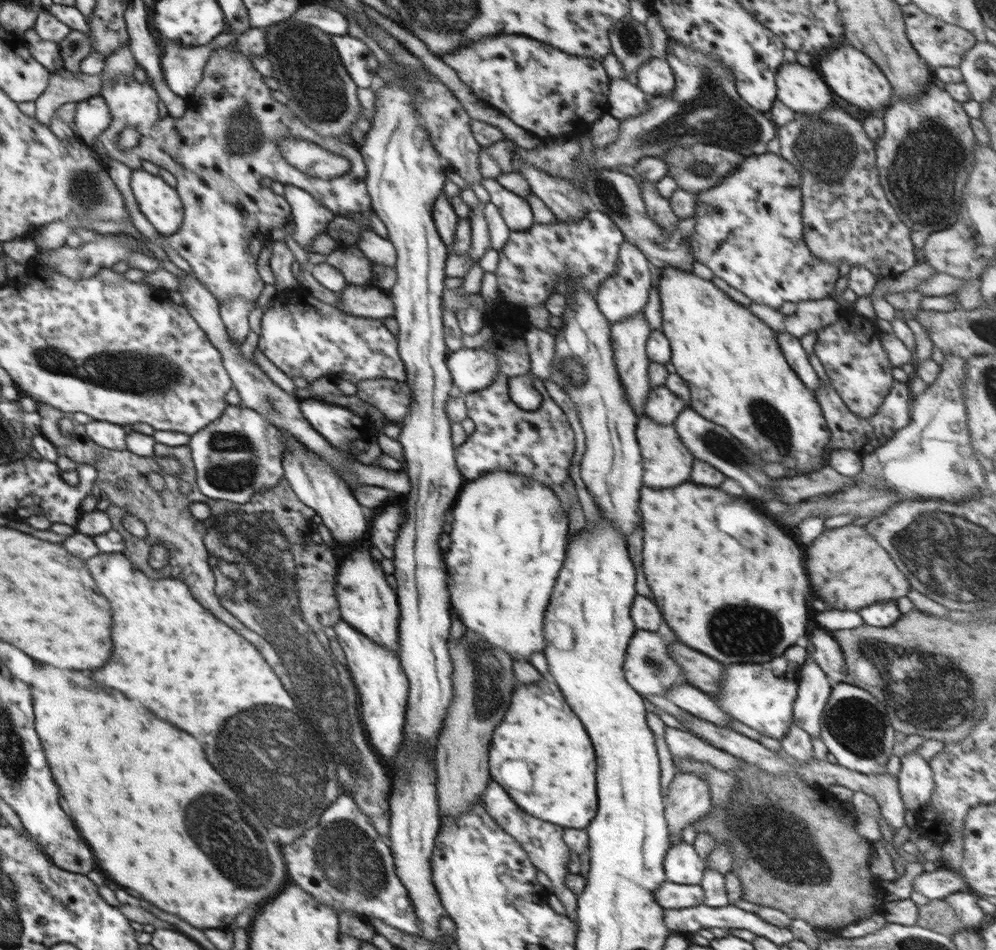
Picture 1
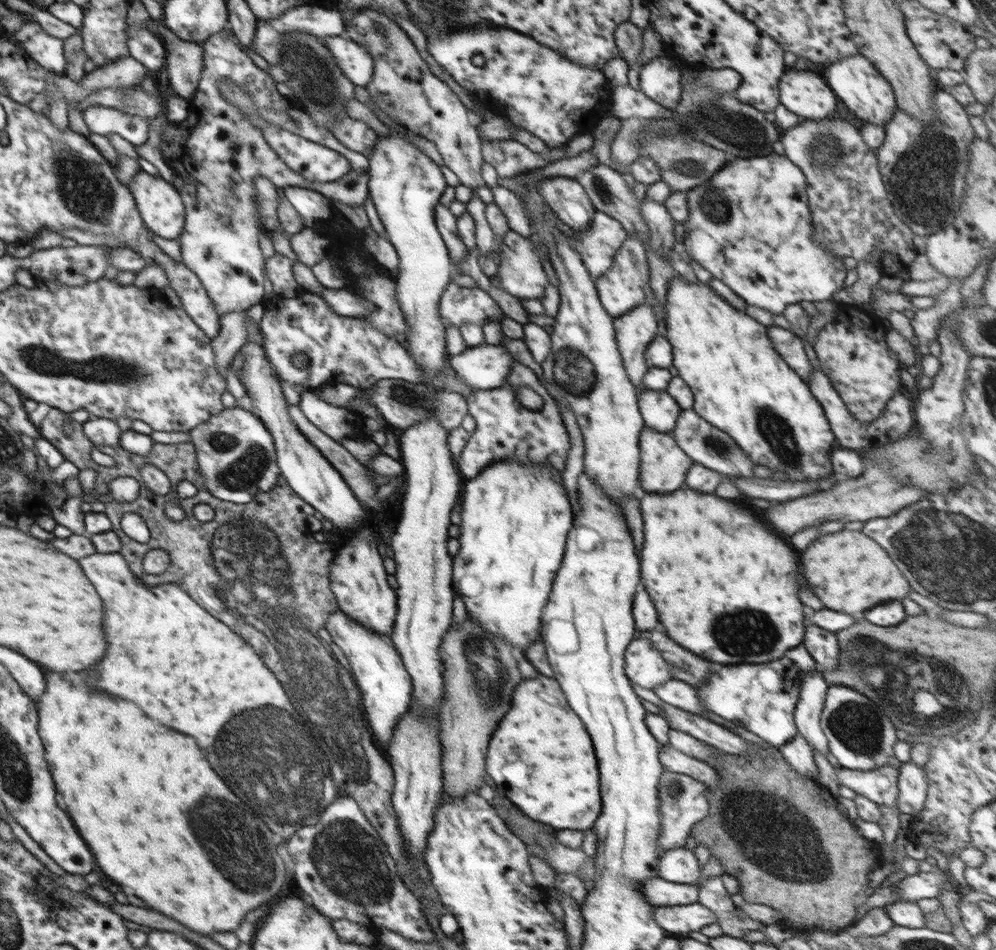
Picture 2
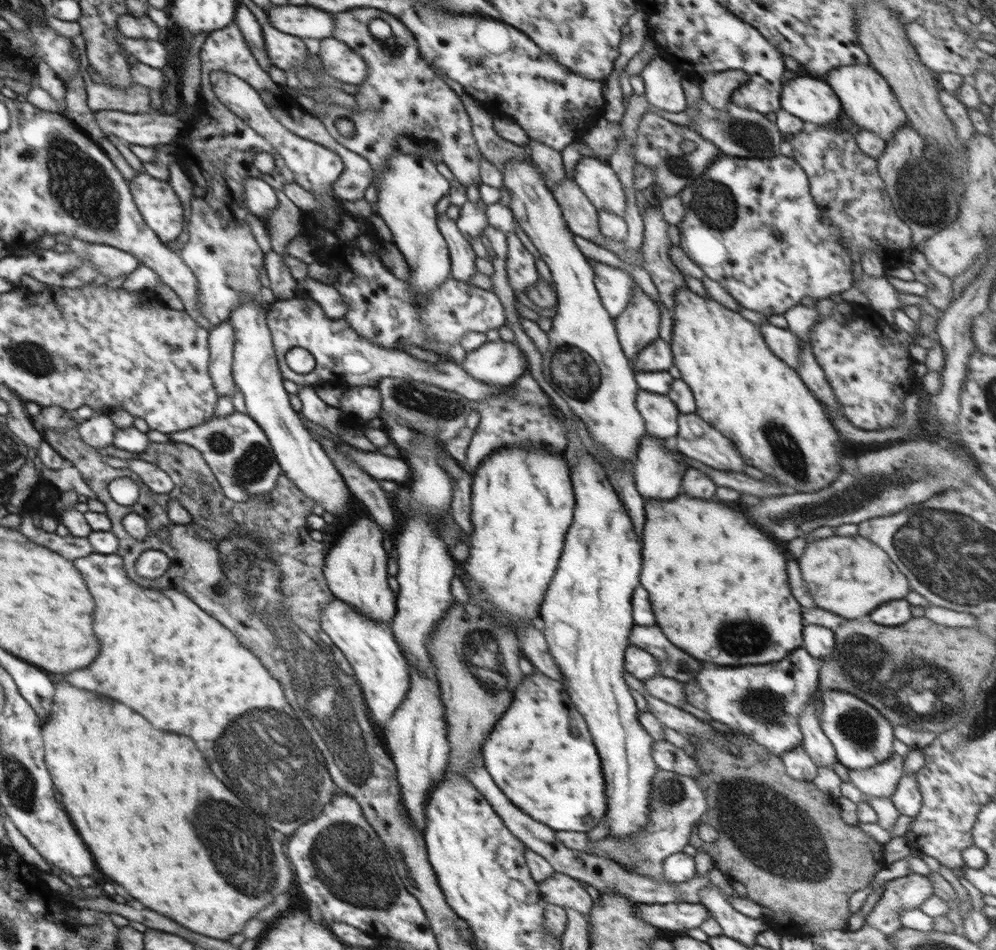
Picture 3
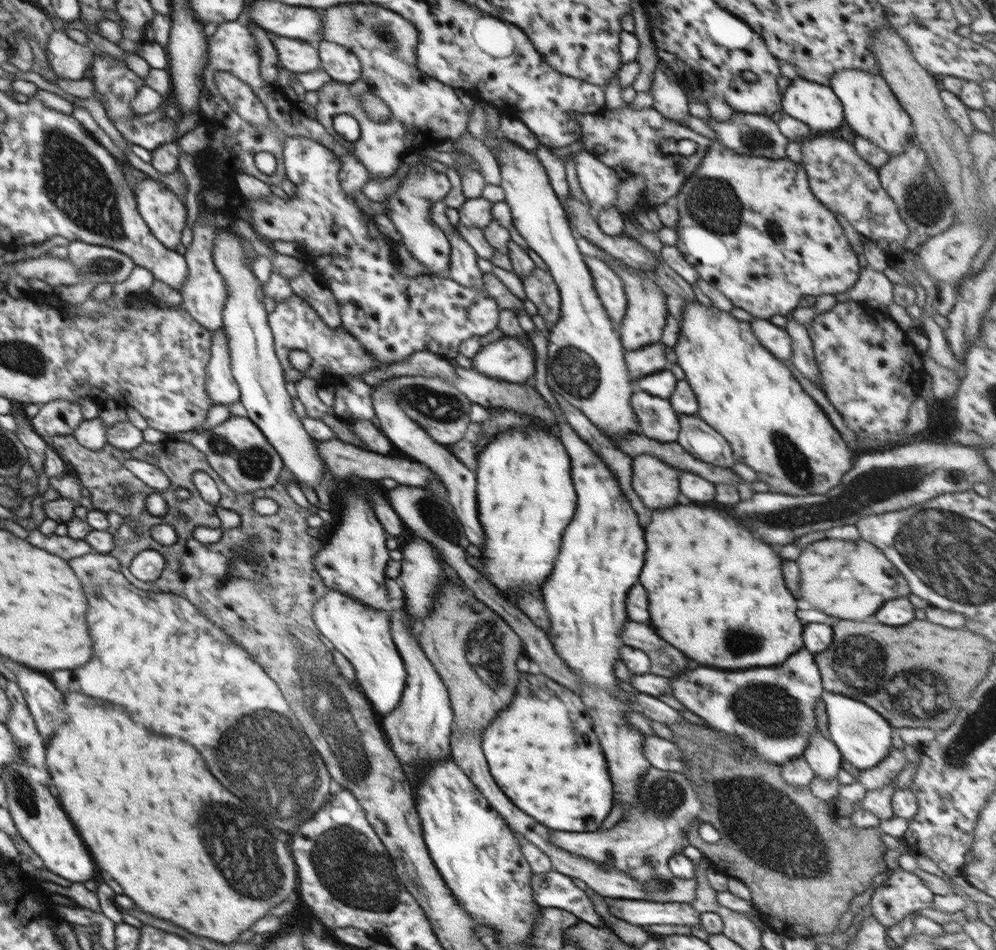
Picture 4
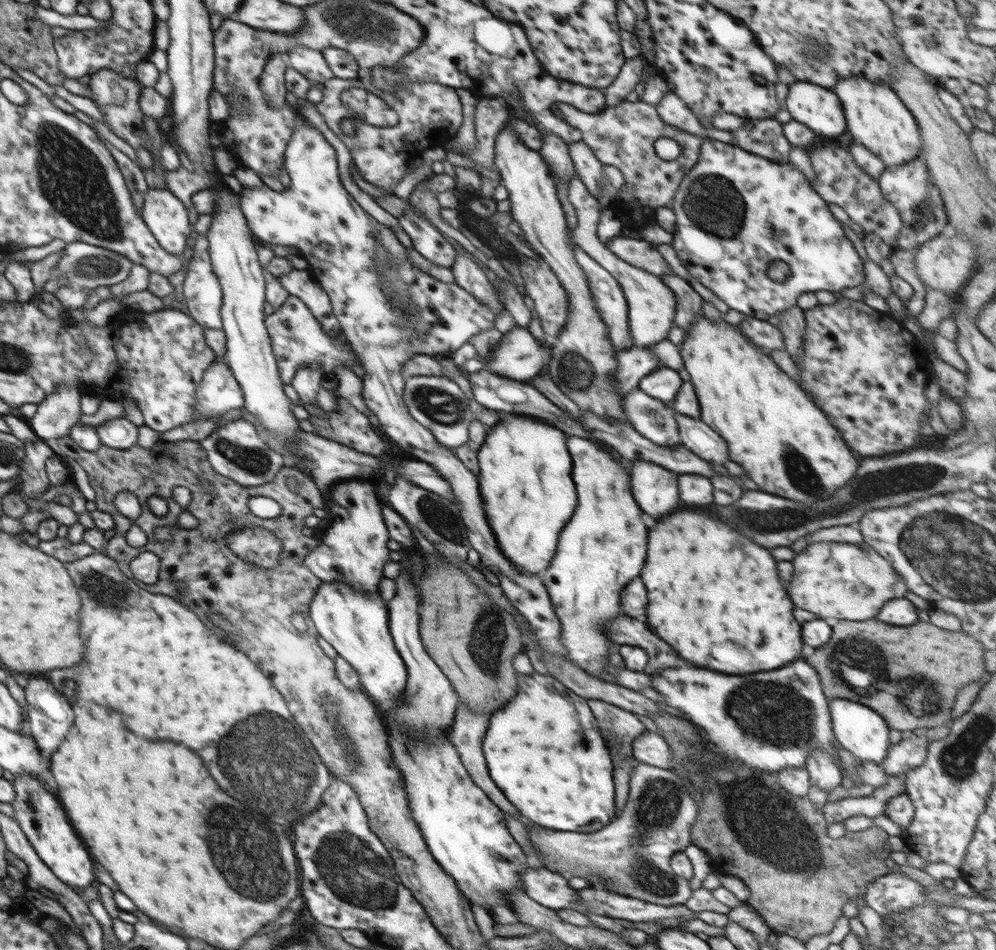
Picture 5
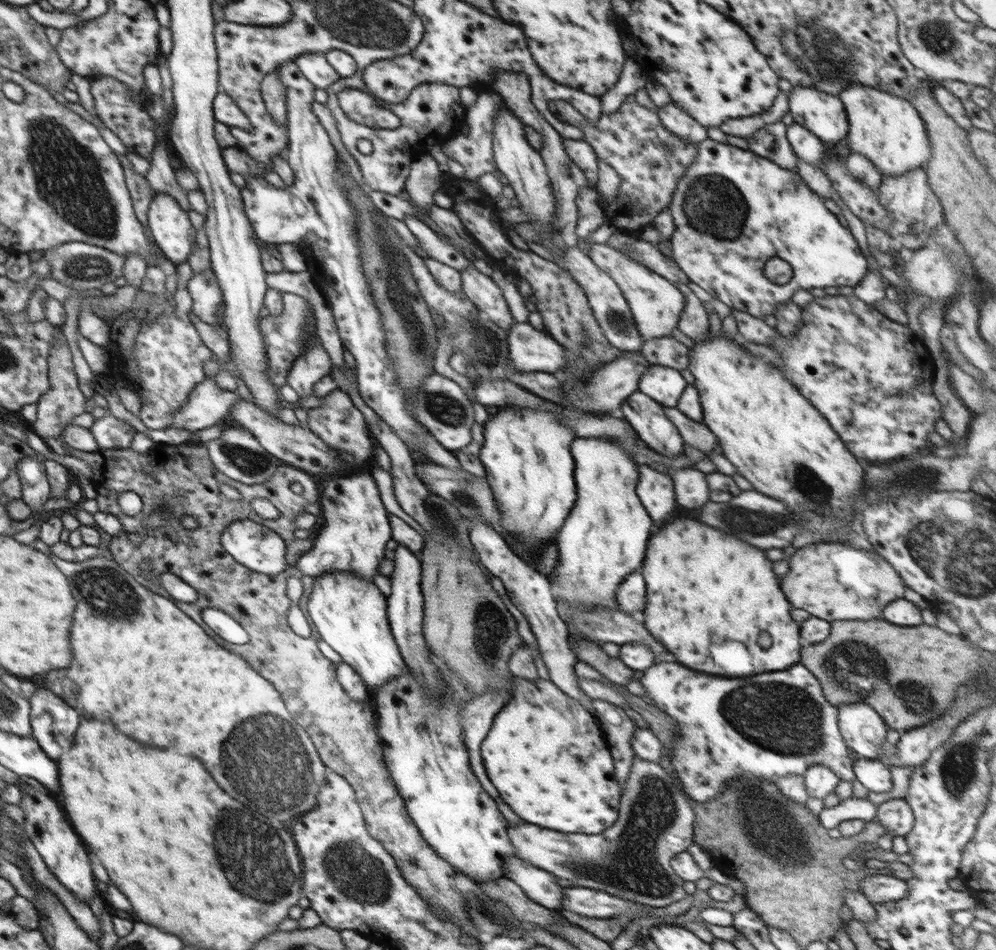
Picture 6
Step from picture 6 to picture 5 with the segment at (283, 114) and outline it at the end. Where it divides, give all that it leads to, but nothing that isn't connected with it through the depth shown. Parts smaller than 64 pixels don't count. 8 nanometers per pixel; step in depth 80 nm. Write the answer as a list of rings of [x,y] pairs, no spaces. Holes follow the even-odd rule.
[[[273,52],[264,67],[259,84],[264,97],[272,105],[272,109],[281,109],[287,104],[285,88],[285,71],[288,64],[284,54]]]

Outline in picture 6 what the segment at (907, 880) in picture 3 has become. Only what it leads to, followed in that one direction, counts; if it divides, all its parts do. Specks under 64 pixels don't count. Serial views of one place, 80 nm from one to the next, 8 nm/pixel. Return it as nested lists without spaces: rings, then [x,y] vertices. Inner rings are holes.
[[[888,874],[866,875],[859,880],[860,891],[872,905],[903,899],[909,891],[909,883]]]

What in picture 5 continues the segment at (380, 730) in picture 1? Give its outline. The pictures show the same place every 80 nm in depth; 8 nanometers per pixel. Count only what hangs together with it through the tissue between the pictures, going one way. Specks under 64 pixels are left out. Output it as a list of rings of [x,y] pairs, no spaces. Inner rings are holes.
[[[344,582],[323,583],[316,596],[312,597],[309,604],[309,616],[317,635],[322,636],[329,642],[346,662],[352,665],[359,676],[362,692],[382,710],[388,710],[391,702],[400,692],[405,691],[408,680],[408,669],[402,660],[400,653],[396,650],[392,635],[389,631],[389,613],[386,602],[379,594],[366,596],[362,592],[352,590],[350,584]]]

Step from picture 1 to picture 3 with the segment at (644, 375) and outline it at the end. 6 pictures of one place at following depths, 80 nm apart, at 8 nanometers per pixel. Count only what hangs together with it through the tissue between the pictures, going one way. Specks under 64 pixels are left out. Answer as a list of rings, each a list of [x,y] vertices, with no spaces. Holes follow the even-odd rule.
[[[639,285],[633,288],[630,304],[615,318],[617,337],[633,368],[636,356],[659,338],[660,309],[658,304]]]

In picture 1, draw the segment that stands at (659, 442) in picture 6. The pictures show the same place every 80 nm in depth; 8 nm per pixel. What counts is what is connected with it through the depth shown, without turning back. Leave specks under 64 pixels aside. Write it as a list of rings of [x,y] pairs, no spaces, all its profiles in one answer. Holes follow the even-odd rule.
[[[658,386],[648,393],[643,415],[660,424],[673,424],[680,412],[686,408],[689,408],[686,400],[676,396],[665,386]]]

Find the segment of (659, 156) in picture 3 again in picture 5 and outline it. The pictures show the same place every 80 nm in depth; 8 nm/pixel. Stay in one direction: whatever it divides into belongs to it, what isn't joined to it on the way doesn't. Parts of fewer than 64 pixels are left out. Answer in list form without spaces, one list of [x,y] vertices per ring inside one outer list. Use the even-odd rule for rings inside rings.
[[[640,100],[623,101],[614,107],[605,108],[602,113],[592,115],[585,114],[568,104],[556,105],[554,110],[557,116],[580,130],[581,142],[584,142],[603,164],[616,166],[621,170],[625,184],[634,186],[634,205],[638,211],[634,223],[638,222],[641,225],[646,225],[654,219],[659,207],[670,205],[684,175],[696,164],[705,139],[666,124],[660,119],[655,106]],[[658,138],[672,138],[680,146],[684,146],[680,158],[662,160],[652,146]]]

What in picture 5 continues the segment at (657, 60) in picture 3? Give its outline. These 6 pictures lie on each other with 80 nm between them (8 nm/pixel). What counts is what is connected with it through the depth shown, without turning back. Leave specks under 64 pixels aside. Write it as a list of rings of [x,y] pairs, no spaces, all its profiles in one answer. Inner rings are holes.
[[[668,90],[665,93],[655,108],[660,119],[666,124],[675,126],[688,134],[702,137],[703,126],[700,124],[698,118],[672,90]]]

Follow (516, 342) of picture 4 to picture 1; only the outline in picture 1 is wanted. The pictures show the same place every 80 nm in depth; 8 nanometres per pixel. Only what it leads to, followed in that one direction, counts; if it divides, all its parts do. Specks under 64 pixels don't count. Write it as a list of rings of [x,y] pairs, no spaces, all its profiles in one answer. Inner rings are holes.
[[[463,348],[447,355],[455,392],[468,394],[490,386],[499,374],[496,353],[483,348]]]

